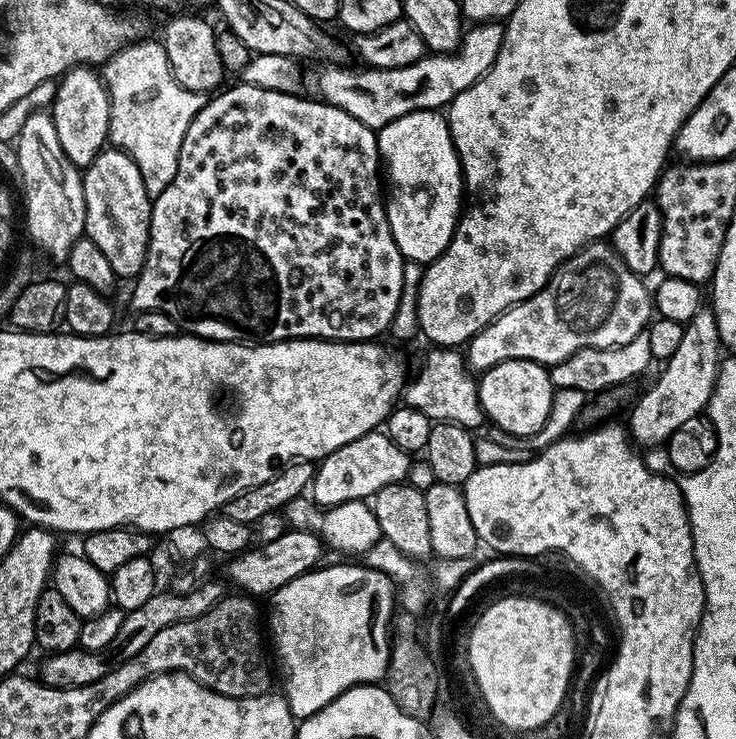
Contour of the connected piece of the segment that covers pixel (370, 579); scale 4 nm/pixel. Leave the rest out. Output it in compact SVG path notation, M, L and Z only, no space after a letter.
M360 562L324 567L302 574L294 578L294 582L286 582L286 586L270 596L276 652L284 663L282 692L297 721L310 718L346 690L358 688L362 684L379 685L387 677L393 657L393 641L390 639L390 629L394 624L392 607L395 609L398 604L398 589L393 580L378 569L369 568Z

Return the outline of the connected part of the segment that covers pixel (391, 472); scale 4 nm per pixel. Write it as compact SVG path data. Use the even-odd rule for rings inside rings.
M387 431L368 432L362 438L354 438L354 442L346 442L346 446L334 450L319 461L316 476L312 479L311 499L322 508L333 508L342 502L367 501L378 490L382 490L382 486L407 481L408 460L409 453L394 446Z

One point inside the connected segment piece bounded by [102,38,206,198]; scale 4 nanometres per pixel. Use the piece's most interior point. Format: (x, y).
(151, 111)

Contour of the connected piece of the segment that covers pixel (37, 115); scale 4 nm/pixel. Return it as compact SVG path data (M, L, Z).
M33 110L22 125L20 135L14 141L18 162L21 166L19 183L24 184L24 216L28 219L28 232L32 240L52 260L67 261L74 242L84 235L86 222L86 198L84 197L84 177L81 169L66 158L66 150L62 150L62 142L58 142L58 130L54 130L51 115L44 110Z

